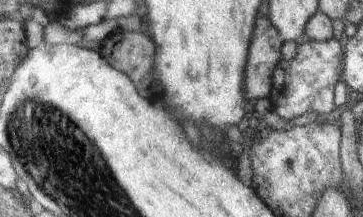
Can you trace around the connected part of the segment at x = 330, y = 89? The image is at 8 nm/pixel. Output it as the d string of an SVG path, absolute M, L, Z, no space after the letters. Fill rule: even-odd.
M331 38L329 41L309 40L297 45L293 59L281 59L271 73L271 93L269 99L272 110L285 121L303 115L306 111L318 113L320 117L331 113L336 105L333 103L335 85L341 81L343 65L343 40ZM293 71L291 74L282 74Z

